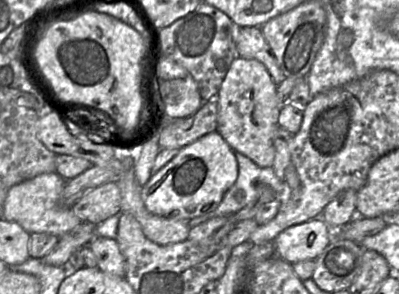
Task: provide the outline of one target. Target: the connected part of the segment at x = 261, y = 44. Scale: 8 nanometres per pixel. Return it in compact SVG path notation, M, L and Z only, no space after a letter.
M239 27L235 44L238 56L255 59L264 64L276 85L284 81L286 77L279 68L271 48L263 36L261 27Z

